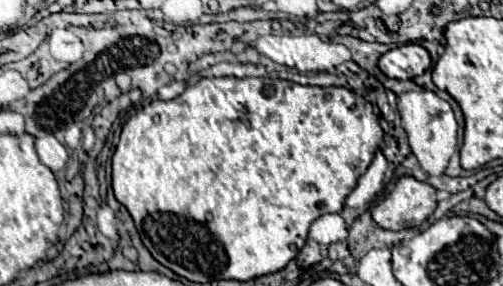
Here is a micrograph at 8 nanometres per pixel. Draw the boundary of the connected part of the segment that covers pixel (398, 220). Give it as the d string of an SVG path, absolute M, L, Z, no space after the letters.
M399 177L395 189L371 211L373 221L389 231L419 227L437 207L435 189L415 177Z

